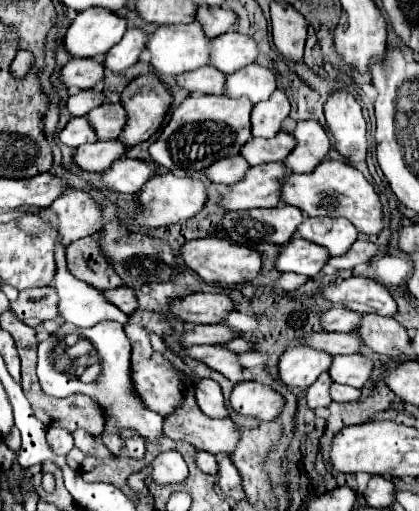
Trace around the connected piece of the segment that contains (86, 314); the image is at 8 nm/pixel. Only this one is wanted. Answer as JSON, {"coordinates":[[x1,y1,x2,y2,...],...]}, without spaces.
{"coordinates":[[56,246,55,259,57,270,54,277,54,288,56,288,56,294,58,294,58,312,62,316,64,322,72,322,74,326,78,328,90,328,102,320,116,320,120,324,126,324,128,322,128,314,124,314,122,310,118,310,116,306,112,306,110,302,106,302,104,294,96,288,92,288,90,284,74,278,72,274,67,270,66,264,66,247]]}

